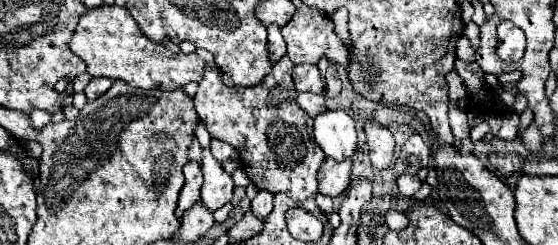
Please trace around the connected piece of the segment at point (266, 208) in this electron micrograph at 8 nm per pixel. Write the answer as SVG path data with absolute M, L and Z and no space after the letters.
M259 191L251 201L251 213L263 221L271 213L271 209L273 209L273 195L269 191Z

